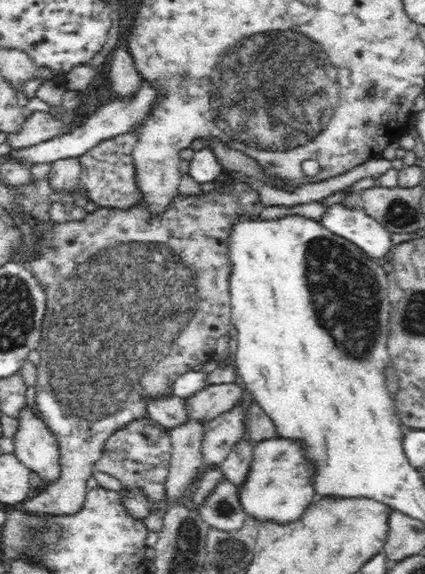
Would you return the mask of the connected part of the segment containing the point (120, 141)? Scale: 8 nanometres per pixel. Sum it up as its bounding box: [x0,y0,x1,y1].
[79,131,142,210]

